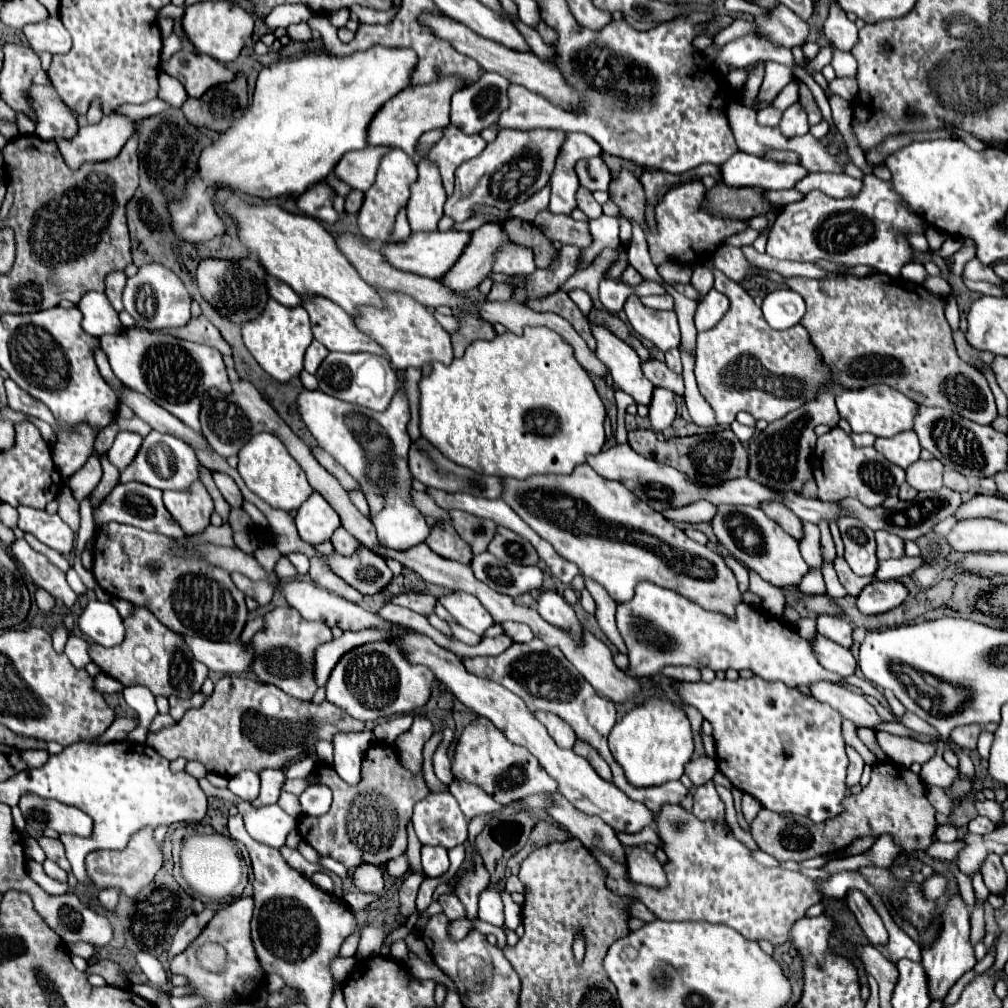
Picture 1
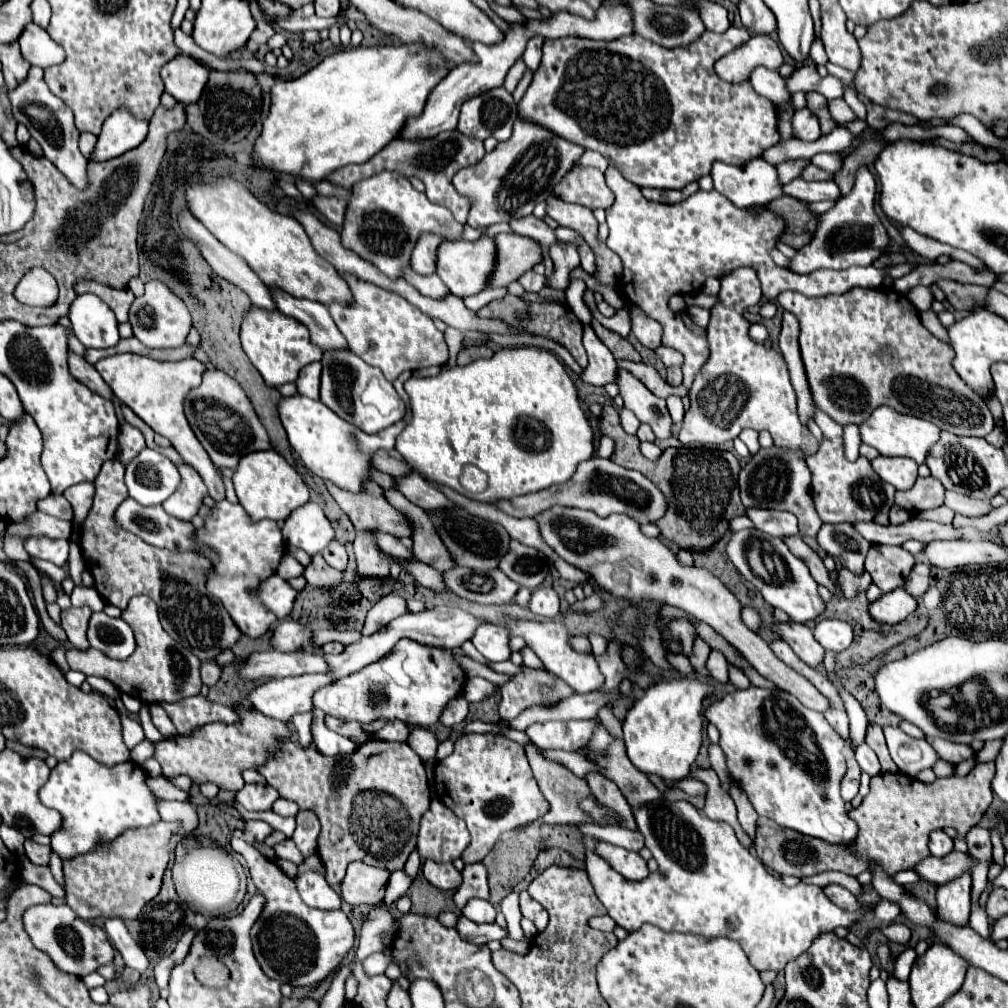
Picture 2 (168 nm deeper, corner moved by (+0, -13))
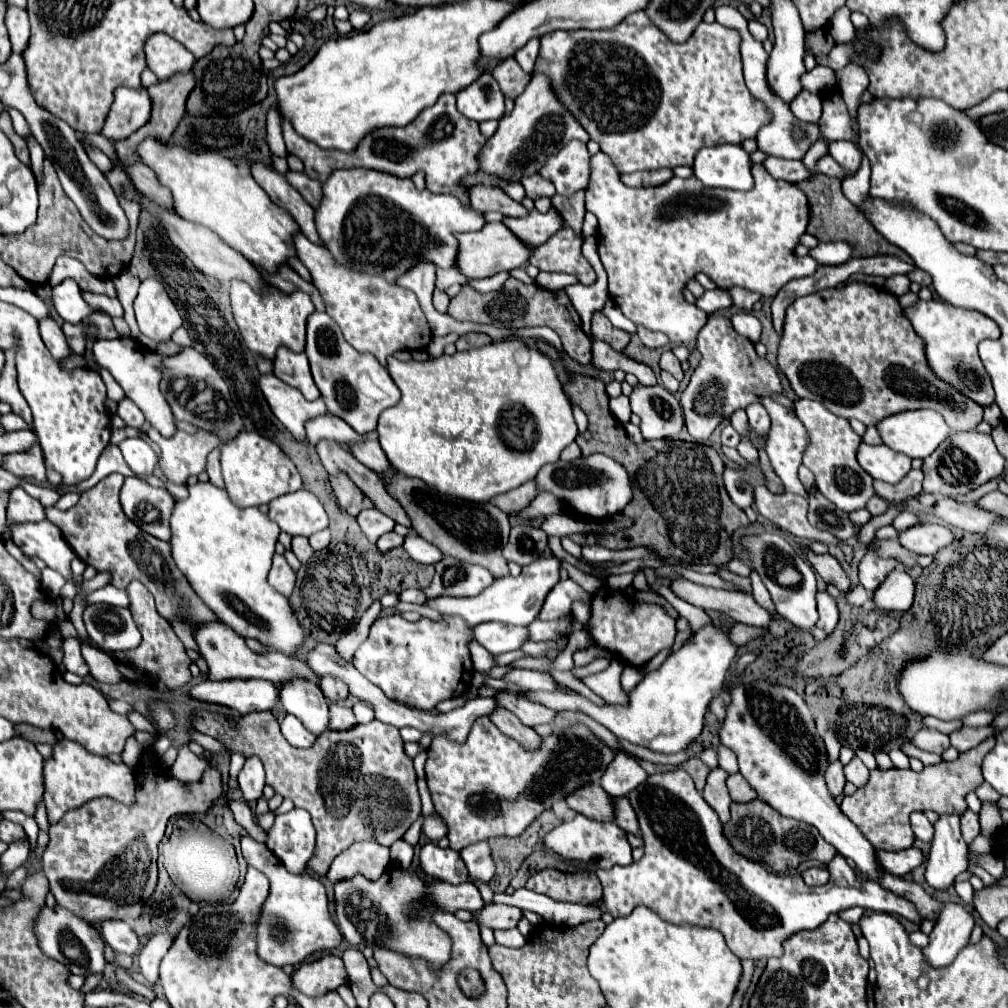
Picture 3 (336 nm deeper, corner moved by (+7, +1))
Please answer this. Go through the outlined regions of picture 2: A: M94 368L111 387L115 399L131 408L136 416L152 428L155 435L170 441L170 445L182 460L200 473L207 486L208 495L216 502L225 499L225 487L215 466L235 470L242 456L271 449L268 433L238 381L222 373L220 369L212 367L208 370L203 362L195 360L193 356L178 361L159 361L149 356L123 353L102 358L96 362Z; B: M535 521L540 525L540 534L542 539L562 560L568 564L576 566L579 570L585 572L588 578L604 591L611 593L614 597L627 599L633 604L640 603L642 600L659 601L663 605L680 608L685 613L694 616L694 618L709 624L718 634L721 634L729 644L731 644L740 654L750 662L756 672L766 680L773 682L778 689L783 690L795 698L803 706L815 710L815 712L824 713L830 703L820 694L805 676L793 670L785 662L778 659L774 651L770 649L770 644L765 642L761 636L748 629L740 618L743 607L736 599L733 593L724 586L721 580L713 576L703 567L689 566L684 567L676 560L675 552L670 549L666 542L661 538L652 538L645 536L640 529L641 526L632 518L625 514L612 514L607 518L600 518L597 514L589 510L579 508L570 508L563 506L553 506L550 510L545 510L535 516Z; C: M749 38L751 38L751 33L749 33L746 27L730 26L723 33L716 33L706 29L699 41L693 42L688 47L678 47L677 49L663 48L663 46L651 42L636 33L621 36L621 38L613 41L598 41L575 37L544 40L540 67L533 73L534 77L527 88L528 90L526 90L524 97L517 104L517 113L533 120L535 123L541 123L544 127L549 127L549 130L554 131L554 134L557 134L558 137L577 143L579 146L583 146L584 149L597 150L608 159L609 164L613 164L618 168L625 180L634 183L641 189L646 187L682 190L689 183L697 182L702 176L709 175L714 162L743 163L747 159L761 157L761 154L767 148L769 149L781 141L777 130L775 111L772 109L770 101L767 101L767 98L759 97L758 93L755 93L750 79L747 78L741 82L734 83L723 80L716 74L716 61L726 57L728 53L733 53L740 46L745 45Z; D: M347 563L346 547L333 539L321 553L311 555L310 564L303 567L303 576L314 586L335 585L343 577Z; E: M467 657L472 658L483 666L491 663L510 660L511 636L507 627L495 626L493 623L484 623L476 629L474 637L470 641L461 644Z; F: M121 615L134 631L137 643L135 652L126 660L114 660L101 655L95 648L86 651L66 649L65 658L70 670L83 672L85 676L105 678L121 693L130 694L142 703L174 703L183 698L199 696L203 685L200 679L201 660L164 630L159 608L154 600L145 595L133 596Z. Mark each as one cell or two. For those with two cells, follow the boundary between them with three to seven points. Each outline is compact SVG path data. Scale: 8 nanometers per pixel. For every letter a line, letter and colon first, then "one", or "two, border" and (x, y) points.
A: two, border (206, 368), (202, 372), (201, 381), (183, 400), (184, 414), (194, 436), (216, 465)
B: one
C: one
D: two, border (321, 553), (321, 556), (328, 563), (342, 571)
E: two, border (471, 640), (475, 648), (490, 663)
F: one

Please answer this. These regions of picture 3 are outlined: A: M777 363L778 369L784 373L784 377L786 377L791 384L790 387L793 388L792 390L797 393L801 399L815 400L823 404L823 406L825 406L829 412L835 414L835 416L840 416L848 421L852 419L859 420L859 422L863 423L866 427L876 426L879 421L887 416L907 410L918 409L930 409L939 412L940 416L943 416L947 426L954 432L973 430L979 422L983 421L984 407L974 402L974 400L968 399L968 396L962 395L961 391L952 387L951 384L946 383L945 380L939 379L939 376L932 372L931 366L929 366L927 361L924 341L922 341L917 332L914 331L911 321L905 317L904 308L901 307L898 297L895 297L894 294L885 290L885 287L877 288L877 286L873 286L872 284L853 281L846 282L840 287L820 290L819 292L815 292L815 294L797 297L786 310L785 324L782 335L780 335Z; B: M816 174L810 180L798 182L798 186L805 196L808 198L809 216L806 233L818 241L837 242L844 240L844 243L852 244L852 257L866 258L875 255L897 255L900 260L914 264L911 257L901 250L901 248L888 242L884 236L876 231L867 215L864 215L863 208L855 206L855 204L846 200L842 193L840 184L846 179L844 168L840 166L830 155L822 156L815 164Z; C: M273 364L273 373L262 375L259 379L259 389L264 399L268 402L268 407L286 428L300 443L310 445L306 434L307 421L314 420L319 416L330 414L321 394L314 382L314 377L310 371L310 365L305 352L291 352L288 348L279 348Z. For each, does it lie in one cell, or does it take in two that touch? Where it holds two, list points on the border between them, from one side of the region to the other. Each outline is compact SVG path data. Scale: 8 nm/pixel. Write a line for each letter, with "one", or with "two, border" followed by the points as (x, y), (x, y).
A: one
B: two, border (817, 173), (822, 172), (838, 176), (842, 180)
C: two, border (273, 373), (296, 387), (308, 399), (319, 397)

